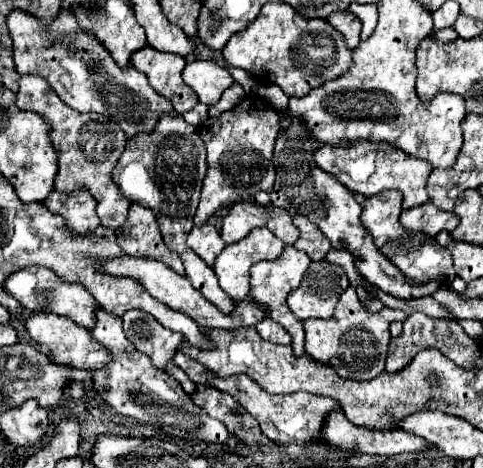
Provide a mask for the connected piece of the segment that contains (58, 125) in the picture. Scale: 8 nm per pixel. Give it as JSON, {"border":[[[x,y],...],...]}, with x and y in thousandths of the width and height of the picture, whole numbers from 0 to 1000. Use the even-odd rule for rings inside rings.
{"border":[[[43,160],[35,229],[72,237],[101,263],[106,310],[122,331],[114,404],[135,412],[180,404],[201,429],[209,481],[226,489],[246,489],[263,468],[271,429],[251,417],[246,400],[230,382],[230,365],[242,353],[263,306],[263,293],[242,271],[242,263],[226,259],[205,241],[159,241],[122,212],[122,203],[110,194],[110,186],[101,186],[101,177],[93,177],[93,169],[85,169],[85,160]]]}

